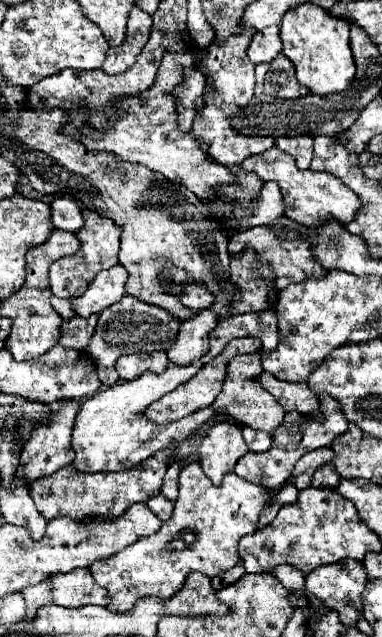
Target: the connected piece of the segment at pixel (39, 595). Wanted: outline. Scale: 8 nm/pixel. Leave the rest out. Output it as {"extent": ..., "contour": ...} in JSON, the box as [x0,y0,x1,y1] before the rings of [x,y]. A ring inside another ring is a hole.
{"extent":[22,582,50,620],"contour":[[[40,582],[36,586],[28,586],[22,590],[24,598],[26,598],[26,620],[32,620],[32,616],[36,614],[36,610],[44,604],[50,604],[50,586],[46,582]]]}

